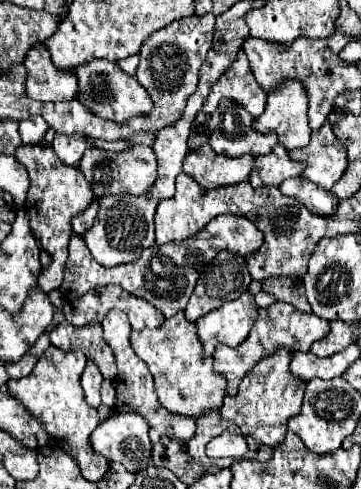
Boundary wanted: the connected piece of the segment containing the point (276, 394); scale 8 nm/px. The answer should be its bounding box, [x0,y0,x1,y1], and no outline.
[220,351,306,447]

